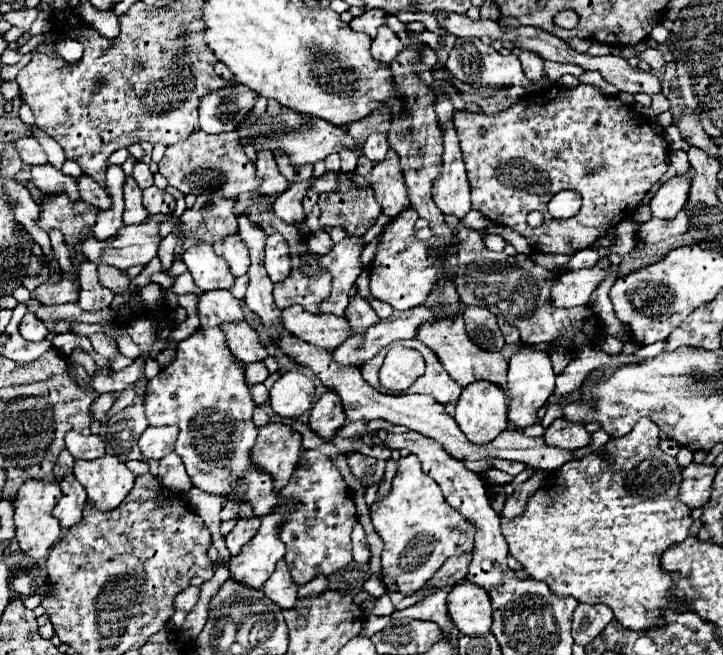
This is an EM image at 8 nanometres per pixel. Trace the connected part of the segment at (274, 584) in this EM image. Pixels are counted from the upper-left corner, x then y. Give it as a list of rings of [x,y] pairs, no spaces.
[[[285,561],[277,563],[277,569],[265,581],[263,591],[281,609],[291,609],[297,603],[297,583],[291,579],[291,571]]]

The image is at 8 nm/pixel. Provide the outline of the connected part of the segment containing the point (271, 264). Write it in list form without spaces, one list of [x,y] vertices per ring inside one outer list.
[[[273,233],[267,237],[265,245],[265,269],[273,283],[283,281],[291,273],[291,255],[283,235]]]

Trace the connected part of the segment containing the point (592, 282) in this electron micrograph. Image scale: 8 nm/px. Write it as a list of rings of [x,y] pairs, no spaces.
[[[599,263],[589,269],[565,271],[551,289],[551,295],[553,295],[551,301],[557,307],[587,305],[591,299],[591,293],[599,287],[599,283],[613,273],[617,273],[615,265],[609,265],[607,269],[603,269]]]

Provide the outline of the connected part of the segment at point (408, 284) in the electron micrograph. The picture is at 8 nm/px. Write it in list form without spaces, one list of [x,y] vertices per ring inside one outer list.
[[[413,207],[403,209],[397,217],[393,217],[383,231],[377,235],[377,255],[371,265],[371,297],[379,301],[387,301],[393,309],[405,311],[417,307],[425,301],[437,279],[441,277],[439,253],[431,251],[425,241],[413,239],[413,225],[417,221],[417,211]]]

